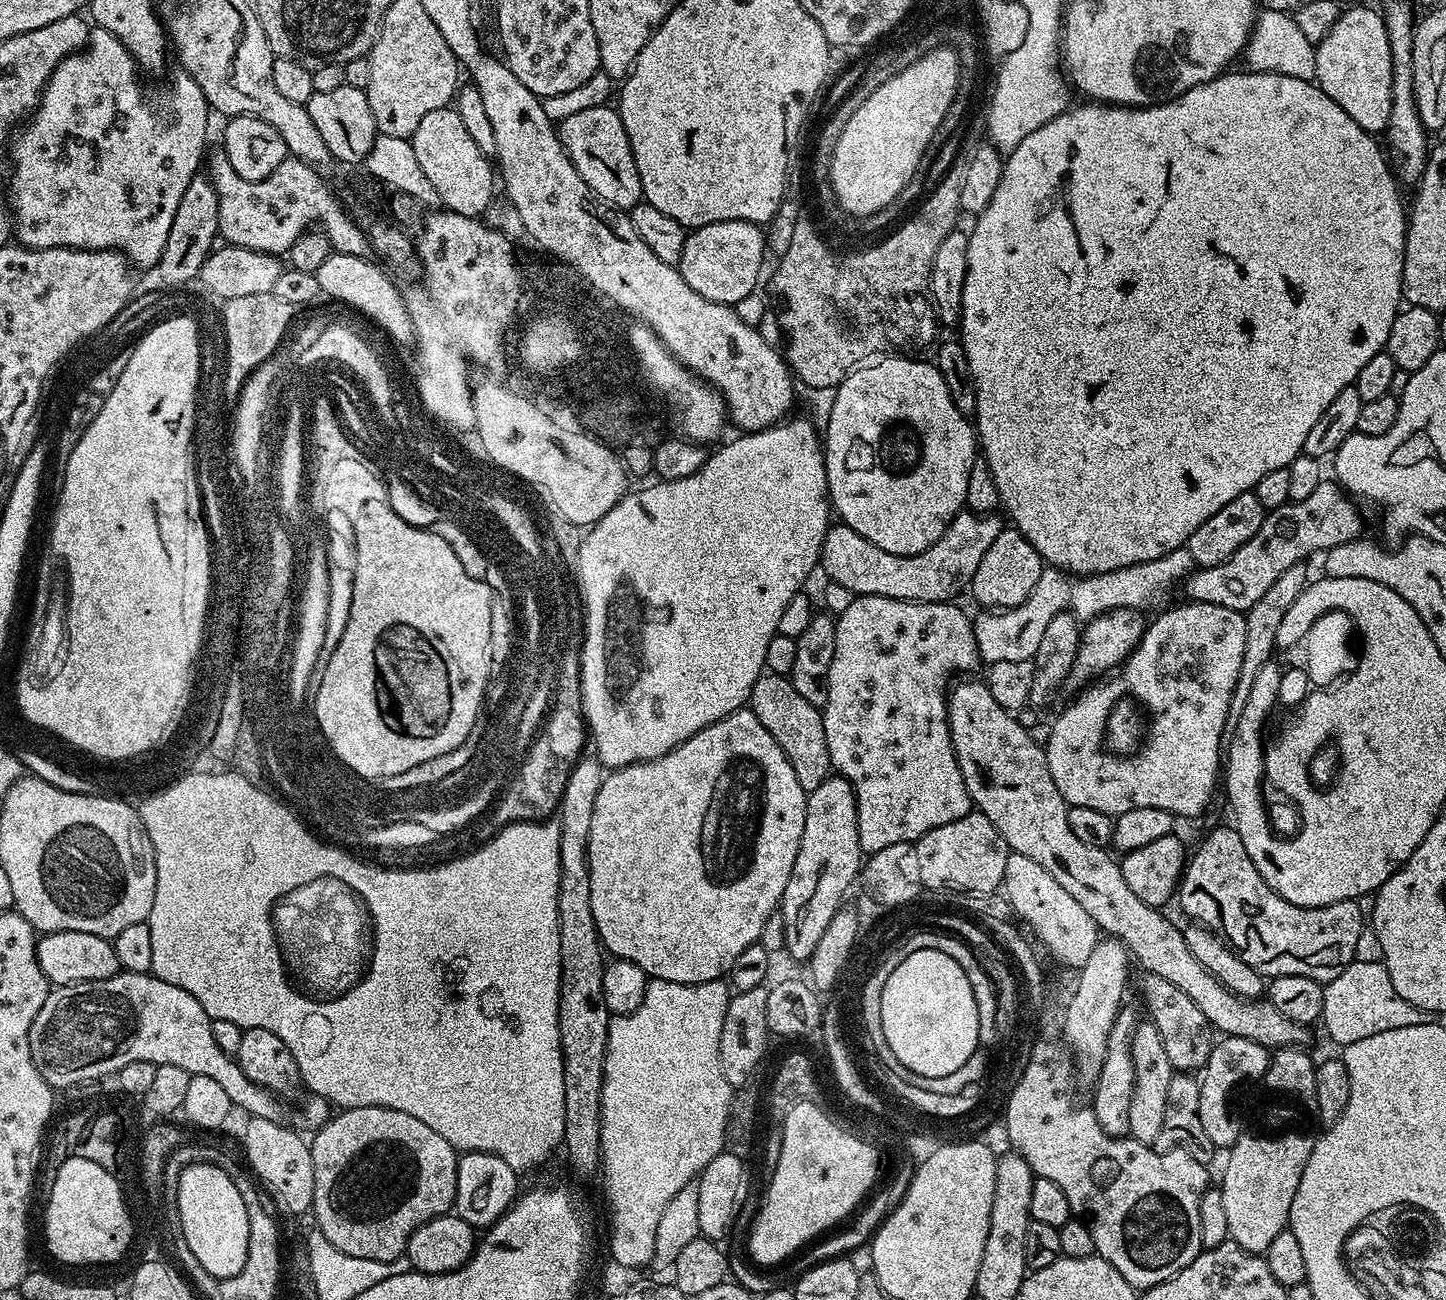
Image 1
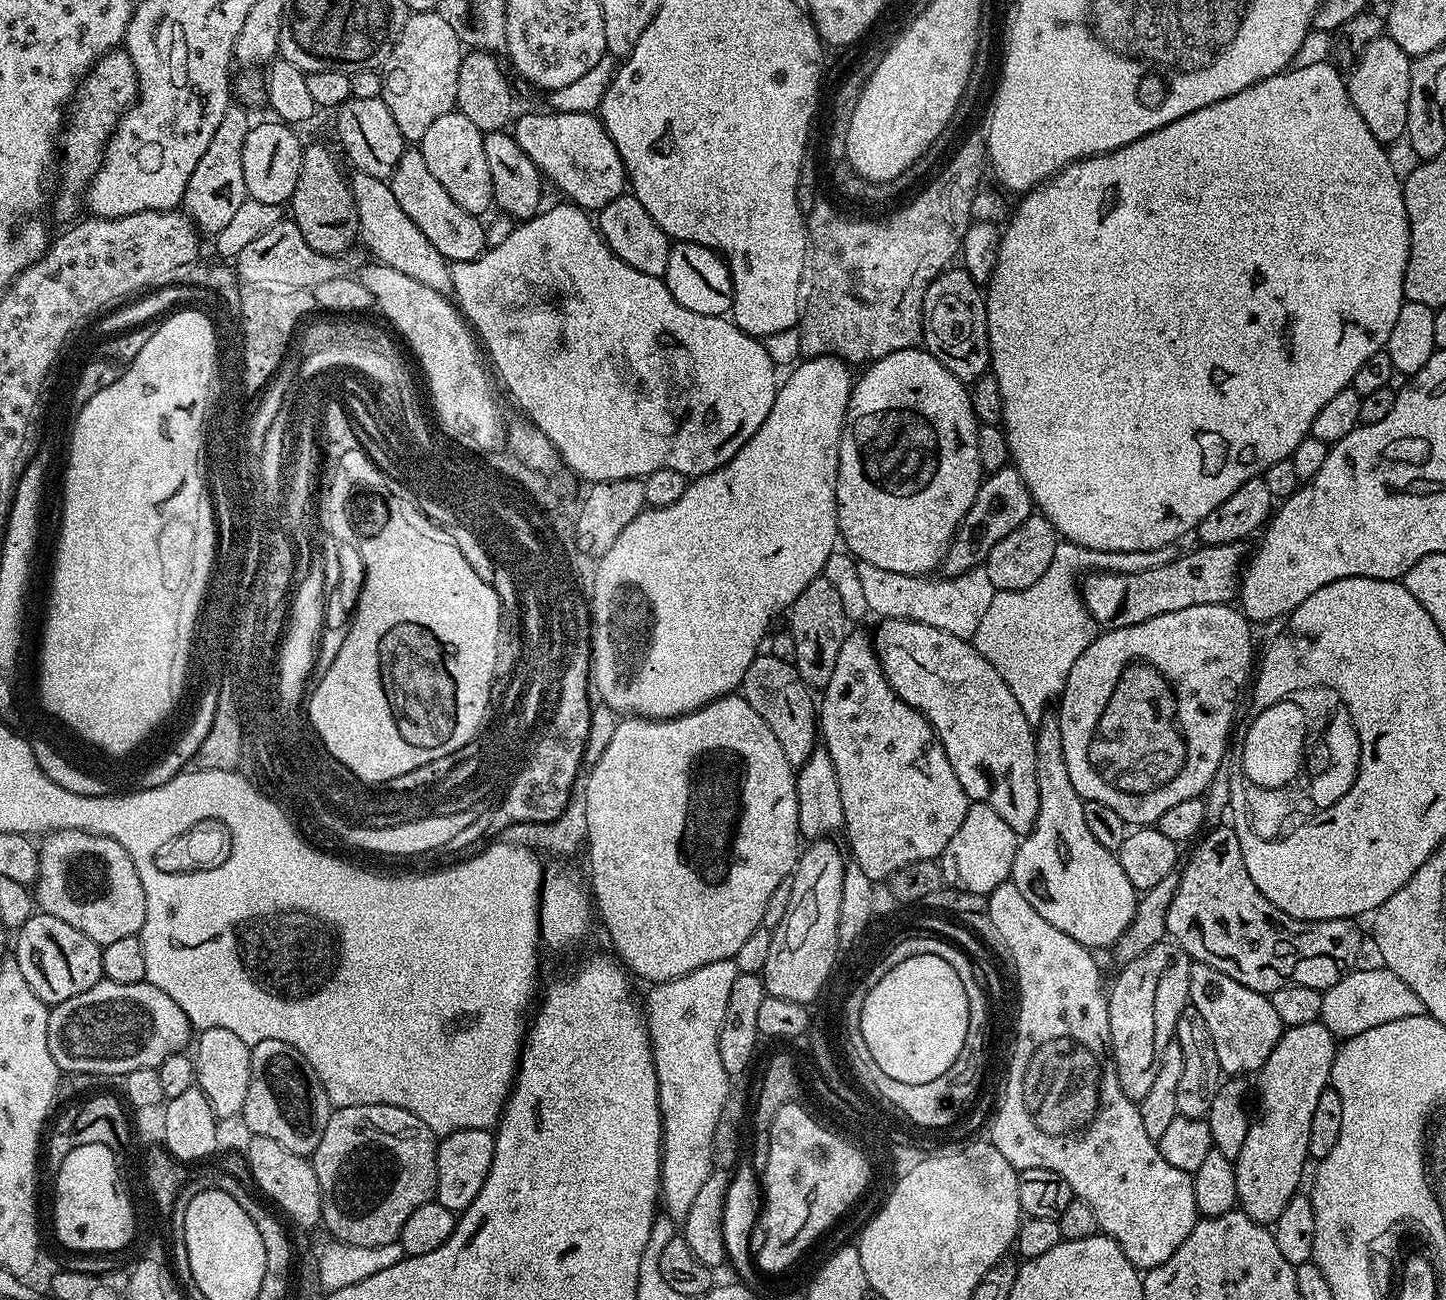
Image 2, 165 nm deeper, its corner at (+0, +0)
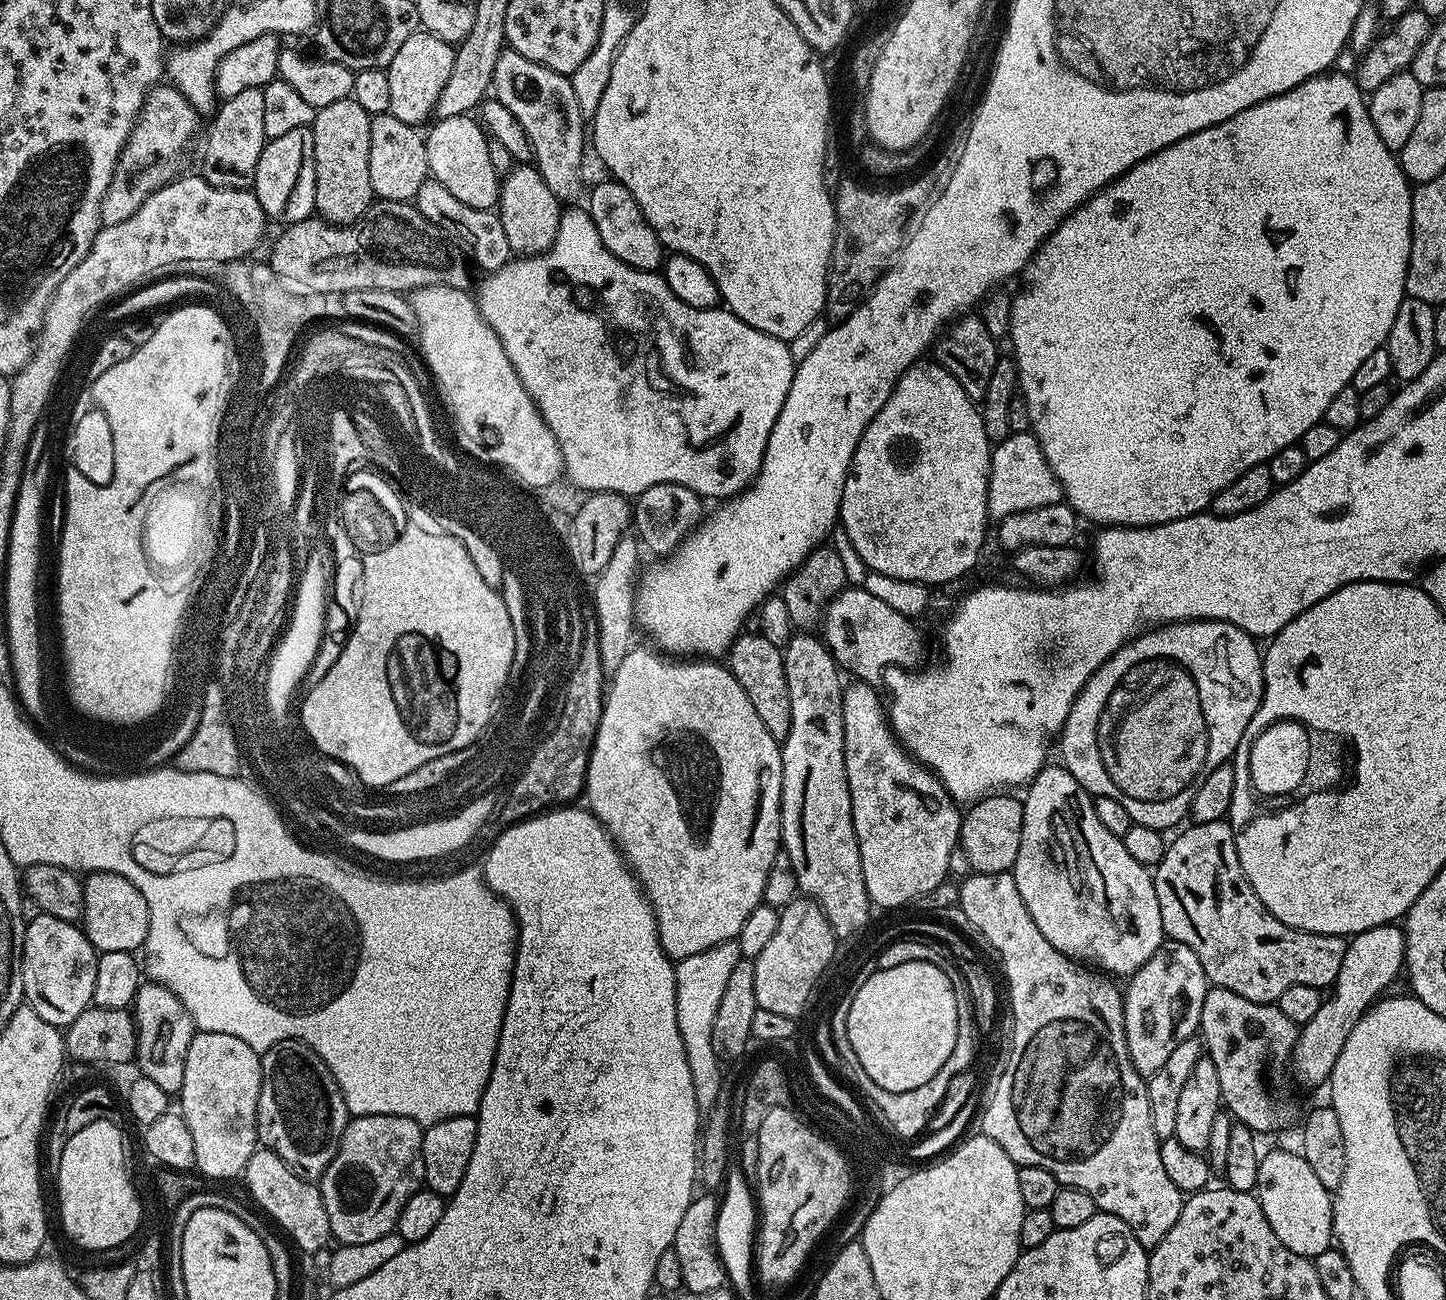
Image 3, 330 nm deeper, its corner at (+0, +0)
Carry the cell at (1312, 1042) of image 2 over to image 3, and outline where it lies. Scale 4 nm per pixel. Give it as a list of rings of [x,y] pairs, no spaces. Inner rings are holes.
[[[1399,923],[1374,926],[1348,940],[1346,958],[1342,958],[1342,970],[1338,970],[1334,987],[1324,996],[1322,1006],[1318,1006],[1318,1014],[1302,1025],[1296,1037],[1290,1068],[1306,1087],[1312,1088],[1323,1080],[1325,1083],[1331,1077],[1350,1030],[1385,995],[1384,990],[1395,982],[1396,975],[1405,971],[1405,950],[1404,930]]]

